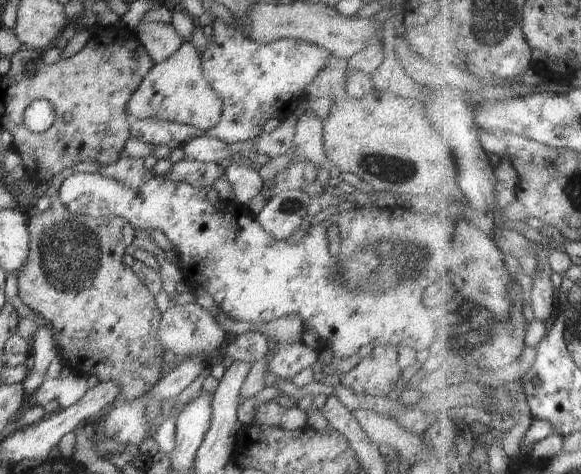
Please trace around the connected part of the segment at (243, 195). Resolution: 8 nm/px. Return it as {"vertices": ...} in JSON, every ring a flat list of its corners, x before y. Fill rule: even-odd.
{"vertices":[[233,163,224,170,224,175,235,192,237,204,246,204,262,192,266,185,261,180,256,168,252,169,245,165,239,166]]}

